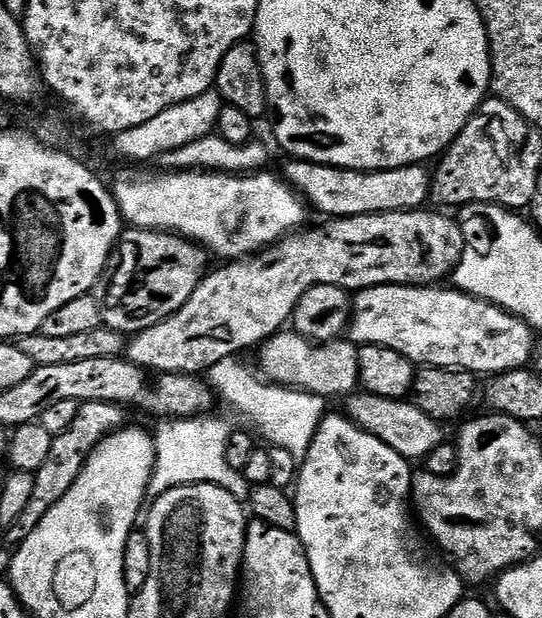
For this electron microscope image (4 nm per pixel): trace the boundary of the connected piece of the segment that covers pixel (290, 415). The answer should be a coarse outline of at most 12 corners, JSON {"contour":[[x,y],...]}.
{"contour":[[238,357],[218,362],[209,385],[301,460],[328,413],[307,390],[264,380]]}

